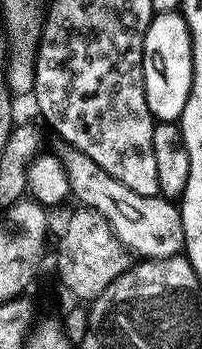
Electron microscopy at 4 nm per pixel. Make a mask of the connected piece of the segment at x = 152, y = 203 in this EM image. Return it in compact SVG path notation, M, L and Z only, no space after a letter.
M59 146L56 147L55 153L65 166L70 195L74 199L77 197L82 207L99 212L105 217L127 250L141 260L176 258L182 253L185 245L183 220L180 209L170 199L139 196L139 192L131 192L127 184L119 184L115 176L103 172L103 168L99 168L99 164L91 160L91 156L79 152L73 146Z

